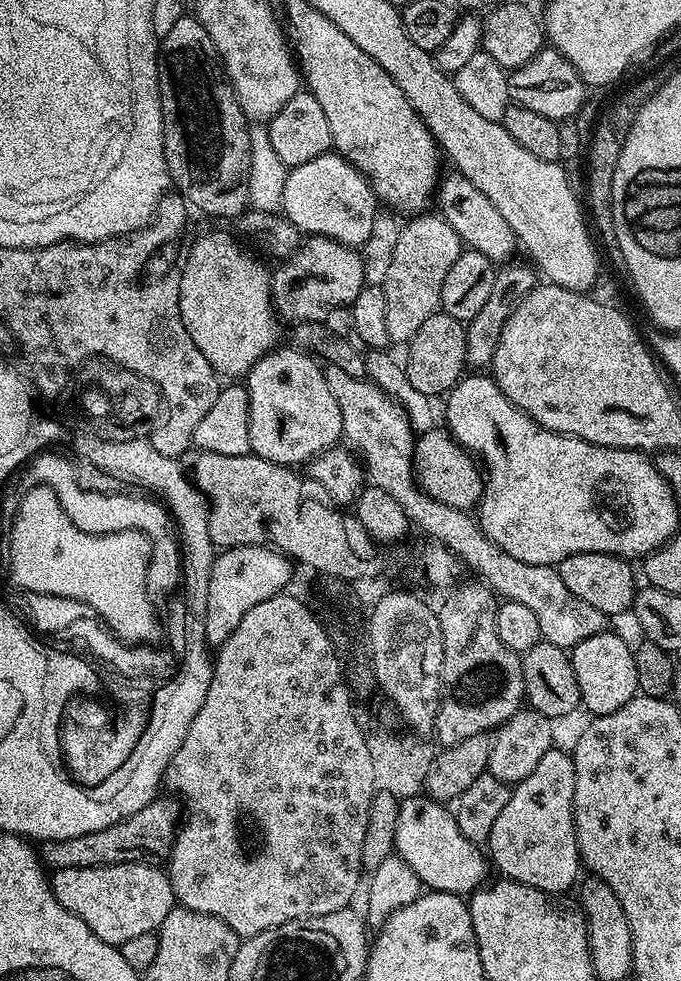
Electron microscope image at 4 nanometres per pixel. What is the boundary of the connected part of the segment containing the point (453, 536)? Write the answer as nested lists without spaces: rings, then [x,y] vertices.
[[[328,364],[324,368],[326,386],[330,386],[330,394],[334,394],[334,402],[338,402],[338,410],[342,410],[343,439],[360,455],[364,468],[368,471],[371,487],[386,490],[398,506],[407,514],[409,521],[416,524],[439,547],[447,548],[465,569],[473,568],[479,579],[492,589],[501,601],[509,600],[527,606],[538,617],[541,637],[547,643],[565,650],[571,650],[582,638],[593,636],[609,627],[609,617],[602,614],[590,602],[582,602],[570,590],[566,590],[566,582],[562,582],[559,571],[546,564],[518,562],[518,558],[510,558],[480,529],[479,523],[472,520],[467,511],[454,506],[446,506],[433,500],[423,491],[412,471],[412,451],[416,446],[416,436],[412,424],[402,406],[371,380],[350,378],[338,366]]]

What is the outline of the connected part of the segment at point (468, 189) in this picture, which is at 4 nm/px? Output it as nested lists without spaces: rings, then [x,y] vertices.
[[[459,174],[451,175],[445,175],[439,181],[434,193],[435,207],[440,207],[438,209],[440,219],[452,227],[454,234],[458,234],[460,241],[471,251],[486,254],[486,258],[494,262],[511,261],[515,257],[512,255],[515,254],[516,248],[518,252],[518,241],[514,230],[510,230],[510,222],[506,222],[506,218],[498,214],[494,202],[490,202],[490,198],[486,198],[486,194],[482,194],[482,190],[474,186],[474,182]]]

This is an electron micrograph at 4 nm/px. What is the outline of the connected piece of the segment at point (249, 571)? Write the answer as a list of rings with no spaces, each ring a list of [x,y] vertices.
[[[255,544],[254,546],[238,546],[237,548],[225,548],[213,559],[210,570],[210,590],[206,590],[206,618],[204,619],[204,639],[213,649],[218,650],[234,634],[238,622],[246,618],[249,610],[254,610],[258,602],[266,602],[266,598],[274,598],[285,591],[284,588],[292,580],[293,561],[275,548],[267,544]]]

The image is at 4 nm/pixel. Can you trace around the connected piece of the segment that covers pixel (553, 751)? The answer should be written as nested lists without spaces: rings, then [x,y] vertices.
[[[553,746],[546,754],[542,754],[542,762],[538,762],[538,766],[534,766],[531,774],[526,774],[526,778],[522,778],[520,784],[512,788],[510,794],[510,802],[506,802],[506,807],[502,810],[502,814],[498,814],[498,818],[494,818],[494,826],[490,830],[488,839],[486,841],[486,852],[490,857],[491,863],[500,871],[501,877],[516,880],[519,884],[525,884],[531,888],[537,888],[549,894],[560,894],[556,892],[564,892],[568,887],[577,883],[578,877],[582,872],[582,865],[580,862],[580,851],[578,850],[578,842],[576,841],[576,823],[574,822],[574,762],[571,755],[567,751],[563,752],[560,746]]]

